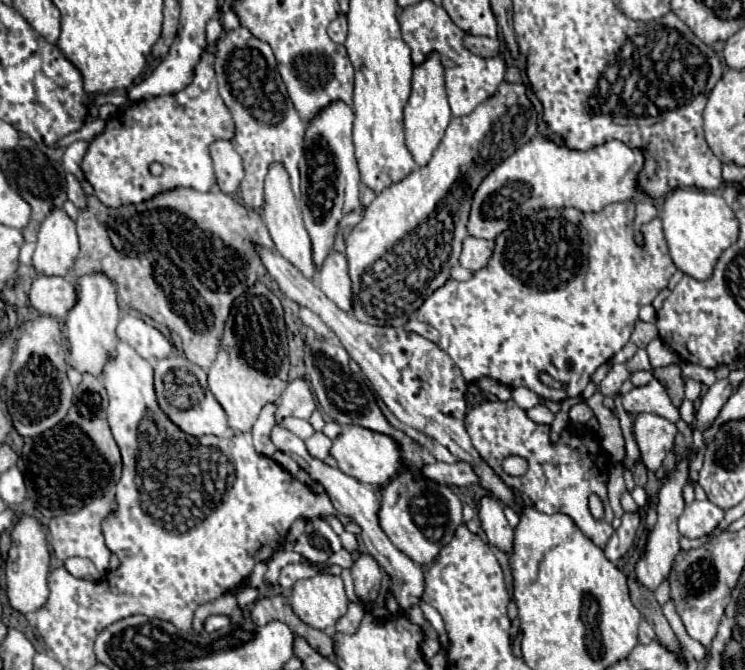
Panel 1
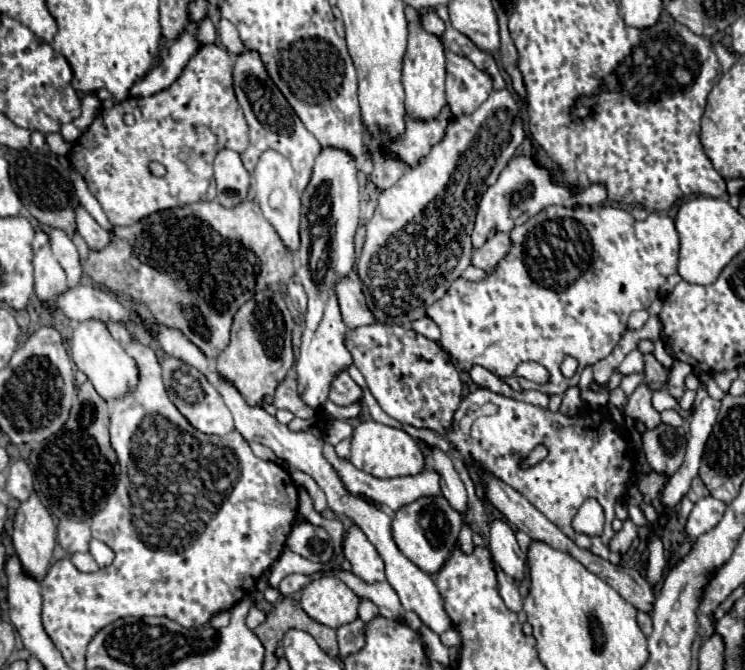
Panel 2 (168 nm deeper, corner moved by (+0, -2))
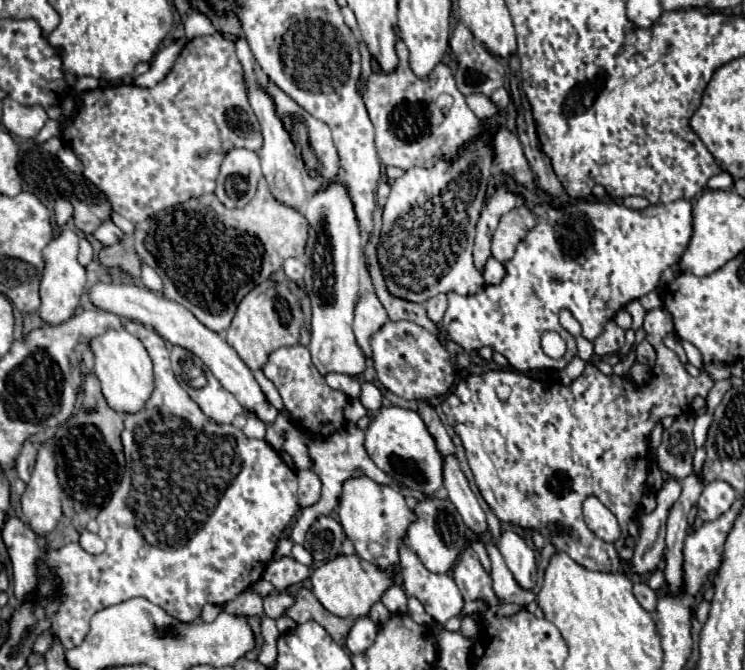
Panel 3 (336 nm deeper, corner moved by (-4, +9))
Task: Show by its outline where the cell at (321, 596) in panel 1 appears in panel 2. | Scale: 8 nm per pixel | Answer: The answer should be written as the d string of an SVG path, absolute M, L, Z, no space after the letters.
M333 576L313 580L301 590L301 608L307 616L333 630L355 620L357 606L359 598L345 586L345 582Z

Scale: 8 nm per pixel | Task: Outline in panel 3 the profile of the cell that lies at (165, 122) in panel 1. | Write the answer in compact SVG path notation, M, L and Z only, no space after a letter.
M213 33L187 41L169 75L153 89L117 85L85 91L79 99L79 109L65 123L63 145L75 151L85 167L83 175L109 197L113 211L139 223L149 215L185 203L191 197L213 193L219 165L227 151L237 147L259 151L263 137L259 121L247 101L243 69L235 55L235 43L223 39L221 33Z

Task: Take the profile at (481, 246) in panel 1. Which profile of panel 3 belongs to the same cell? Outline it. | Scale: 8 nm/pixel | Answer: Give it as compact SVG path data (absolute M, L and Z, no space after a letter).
M519 207L505 213L499 221L499 227L493 233L493 241L491 241L493 257L501 263L507 263L513 257L517 243L533 227L535 227L535 213L531 213L531 209Z

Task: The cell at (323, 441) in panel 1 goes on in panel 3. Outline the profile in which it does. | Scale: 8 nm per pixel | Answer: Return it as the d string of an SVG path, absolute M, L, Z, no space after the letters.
M347 425L343 431L327 437L327 439L315 439L307 445L307 453L309 453L309 459L313 463L311 471L321 479L323 487L321 487L321 499L311 505L311 507L305 507L301 509L297 521L295 521L295 527L291 531L291 537L295 543L303 543L305 539L305 533L307 529L311 527L311 523L319 517L319 515L331 515L331 511L335 509L337 501L339 501L339 495L341 495L341 485L345 479L349 477L355 477L355 475L367 475L371 479L375 479L377 483L383 483L383 485L395 485L395 481L391 477L387 477L373 461L371 457L367 455L365 447L363 447L363 441L365 441L365 431L359 429L357 425Z

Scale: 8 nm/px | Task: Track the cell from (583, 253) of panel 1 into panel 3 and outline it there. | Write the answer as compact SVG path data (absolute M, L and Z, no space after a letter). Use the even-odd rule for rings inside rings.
M679 199L667 205L651 205L641 211L627 209L619 201L577 201L565 209L551 205L535 207L537 225L527 233L527 237L517 245L517 251L511 261L505 263L507 275L499 285L489 285L477 295L457 295L449 293L449 307L443 317L445 333L461 345L465 351L481 349L489 345L493 351L499 351L507 357L513 369L531 371L531 369L563 369L575 355L575 337L565 331L559 323L559 311L567 307L573 317L583 327L583 337L595 341L603 331L605 323L623 309L629 301L639 299L651 293L661 273L681 261L683 251L691 239L691 201ZM545 331L557 331L565 343L567 351L563 359L551 359L541 349L541 335Z

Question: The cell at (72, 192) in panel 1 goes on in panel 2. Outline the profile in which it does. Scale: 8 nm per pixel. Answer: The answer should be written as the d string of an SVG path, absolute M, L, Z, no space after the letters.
M81 204L75 210L75 218L77 218L77 230L85 238L85 242L87 242L89 248L99 250L99 248L103 248L103 246L109 244L109 232L103 230Z

